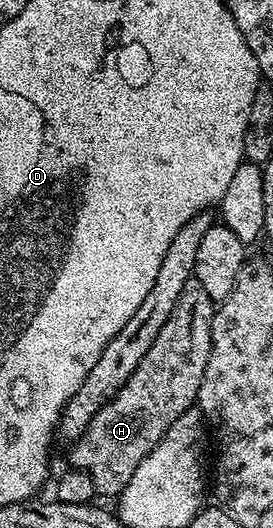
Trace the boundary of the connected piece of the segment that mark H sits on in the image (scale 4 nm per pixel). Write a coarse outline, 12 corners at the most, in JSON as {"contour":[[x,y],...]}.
{"contour":[[199,284],[74,441],[118,497],[198,401],[216,305]]}

